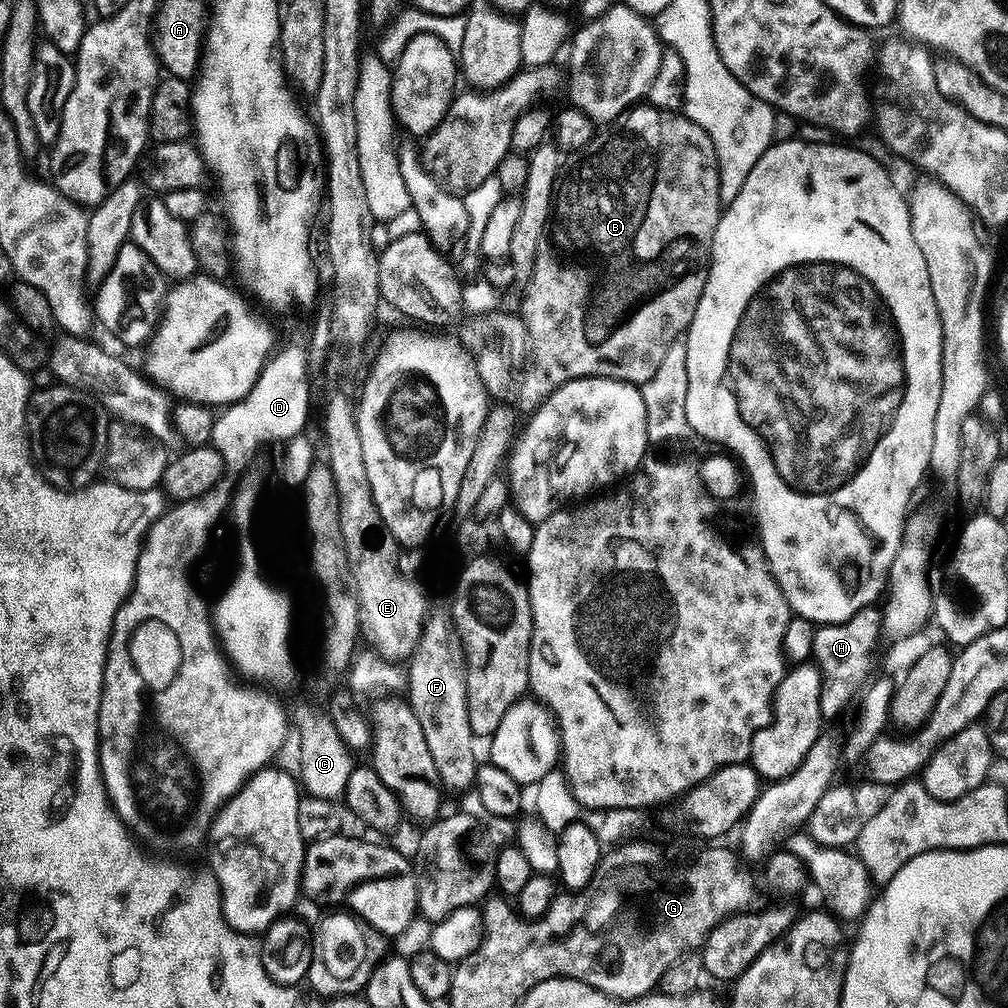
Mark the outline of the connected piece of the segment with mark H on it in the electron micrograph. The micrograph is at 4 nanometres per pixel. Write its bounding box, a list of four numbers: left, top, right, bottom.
[812,606,881,721]

